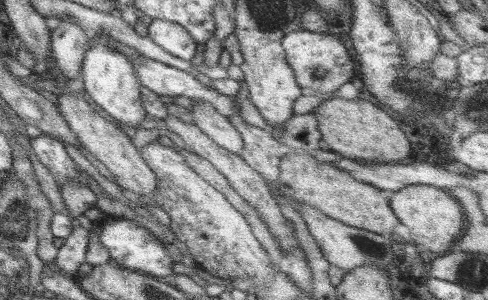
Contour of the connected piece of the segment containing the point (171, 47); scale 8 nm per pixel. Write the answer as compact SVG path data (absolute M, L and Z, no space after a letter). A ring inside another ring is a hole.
M153 19L147 28L147 36L168 53L189 62L196 54L197 42L182 25L168 20Z

